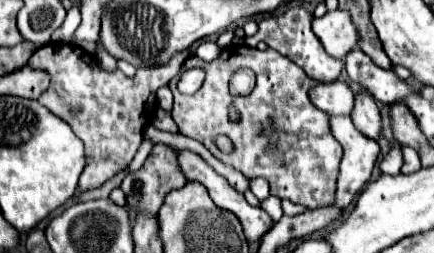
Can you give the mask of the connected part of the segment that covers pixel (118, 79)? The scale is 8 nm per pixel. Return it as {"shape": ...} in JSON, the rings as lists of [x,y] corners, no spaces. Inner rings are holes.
{"shape":[[[47,43],[43,47],[39,47],[31,59],[29,59],[29,67],[33,69],[43,69],[49,73],[51,77],[51,83],[49,87],[41,93],[39,97],[39,103],[43,107],[47,107],[53,115],[65,119],[65,123],[69,123],[69,127],[73,129],[73,133],[85,143],[85,169],[79,177],[79,191],[91,191],[91,189],[97,189],[101,187],[105,181],[109,181],[113,175],[117,175],[119,171],[123,171],[131,159],[135,157],[135,153],[139,151],[139,145],[143,141],[143,127],[147,125],[147,113],[149,113],[149,97],[153,95],[153,101],[151,101],[151,113],[155,109],[155,91],[161,87],[161,85],[167,85],[171,81],[171,77],[175,77],[179,71],[181,71],[181,65],[187,57],[191,57],[193,51],[183,51],[183,53],[177,53],[169,65],[165,67],[155,67],[155,69],[137,69],[137,75],[135,79],[129,79],[125,77],[119,69],[117,71],[105,71],[101,65],[97,65],[97,61],[87,55],[83,49],[75,49],[73,45],[69,43]]]}

